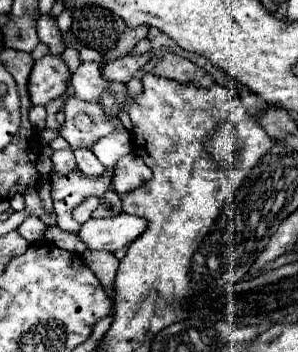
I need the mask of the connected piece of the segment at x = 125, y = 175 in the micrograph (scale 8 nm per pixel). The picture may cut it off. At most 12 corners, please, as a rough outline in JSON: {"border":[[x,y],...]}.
{"border":[[138,155],[116,163],[112,189],[118,195],[138,189],[152,171]]}

